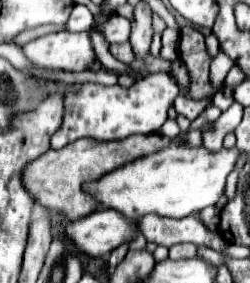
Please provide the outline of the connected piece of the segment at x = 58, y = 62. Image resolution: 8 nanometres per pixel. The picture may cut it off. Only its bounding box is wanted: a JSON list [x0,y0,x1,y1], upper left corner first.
[24,32,94,70]

